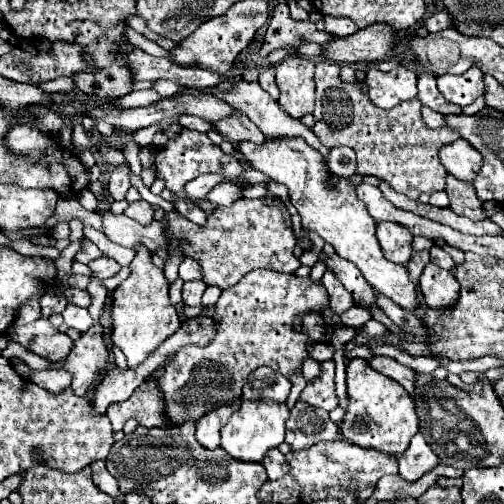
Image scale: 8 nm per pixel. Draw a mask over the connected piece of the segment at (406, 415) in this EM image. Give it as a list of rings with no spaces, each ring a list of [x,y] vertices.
[[[353,358],[347,364],[347,400],[349,406],[339,428],[343,438],[351,444],[401,456],[407,450],[409,440],[419,432],[413,398],[397,382],[373,372],[363,358]]]

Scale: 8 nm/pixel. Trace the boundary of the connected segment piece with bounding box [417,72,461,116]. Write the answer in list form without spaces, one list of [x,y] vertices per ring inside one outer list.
[[[421,74],[419,78],[419,94],[417,98],[421,100],[423,106],[427,108],[433,108],[435,112],[441,112],[445,116],[449,114],[461,114],[461,106],[455,106],[455,104],[449,104],[441,92],[437,90],[437,78],[431,76],[431,74]]]

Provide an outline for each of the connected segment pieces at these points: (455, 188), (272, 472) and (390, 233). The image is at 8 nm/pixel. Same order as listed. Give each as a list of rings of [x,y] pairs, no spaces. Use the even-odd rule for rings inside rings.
[[[447,176],[447,188],[445,192],[449,194],[449,208],[459,214],[467,216],[469,220],[485,220],[487,214],[483,212],[483,202],[477,198],[477,192],[471,184],[461,184],[461,180],[455,180],[453,176]]]
[[[271,448],[271,450],[265,454],[265,458],[261,460],[261,464],[265,466],[269,480],[277,480],[277,478],[281,478],[285,472],[289,472],[289,464],[287,464],[285,456],[279,452],[279,448]]]
[[[379,222],[377,224],[377,240],[379,240],[381,250],[387,260],[407,266],[407,262],[411,258],[413,236],[409,232],[405,232],[405,228],[401,228],[401,224]]]

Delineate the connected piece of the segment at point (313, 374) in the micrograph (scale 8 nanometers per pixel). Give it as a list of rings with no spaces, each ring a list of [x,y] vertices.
[[[312,358],[304,360],[302,373],[306,382],[310,382],[320,374],[320,363]]]

